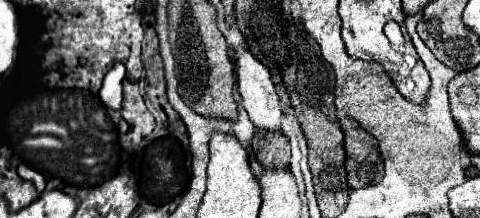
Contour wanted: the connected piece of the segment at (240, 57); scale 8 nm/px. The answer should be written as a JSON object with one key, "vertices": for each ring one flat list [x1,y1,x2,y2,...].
{"vertices":[[243,45,237,53,237,89,243,97,243,107,249,113,255,129,279,131,281,129,281,105,269,71,261,65]]}

